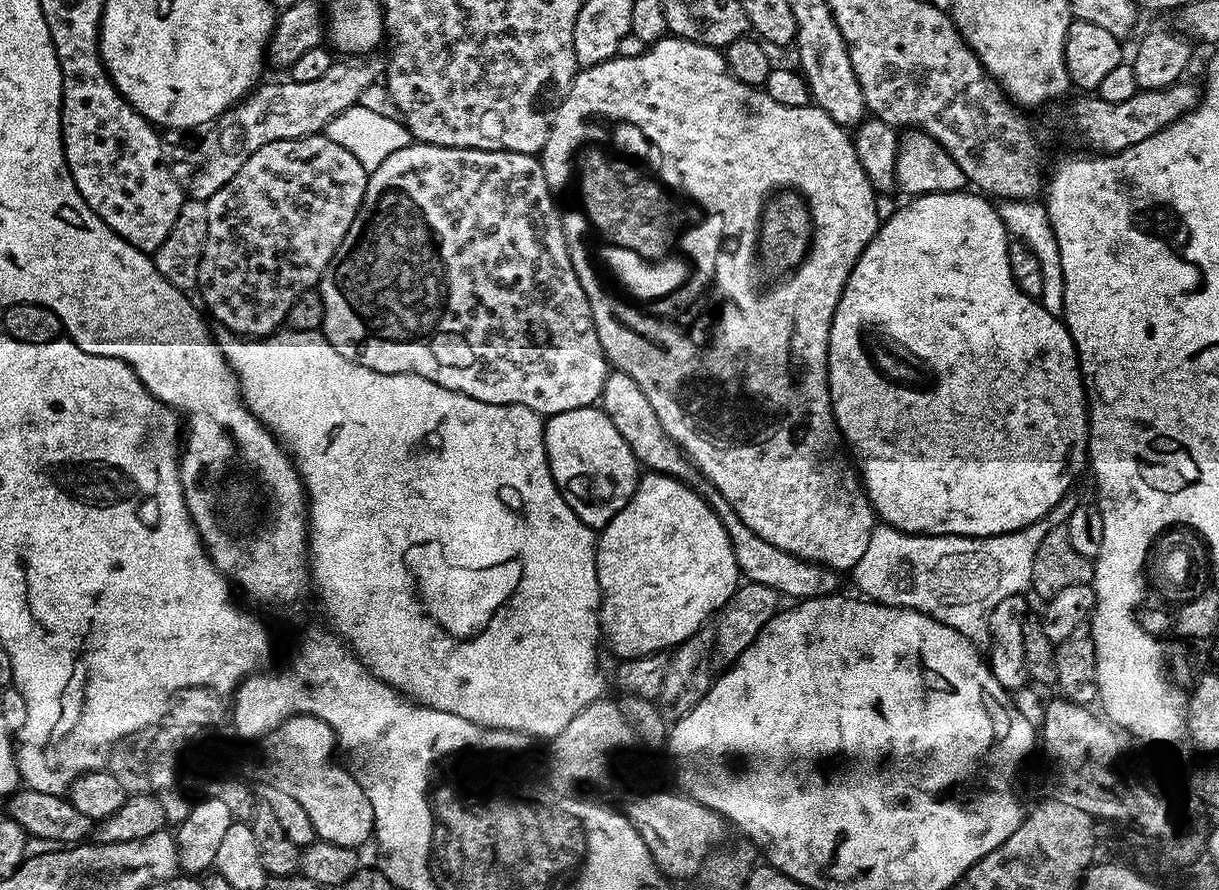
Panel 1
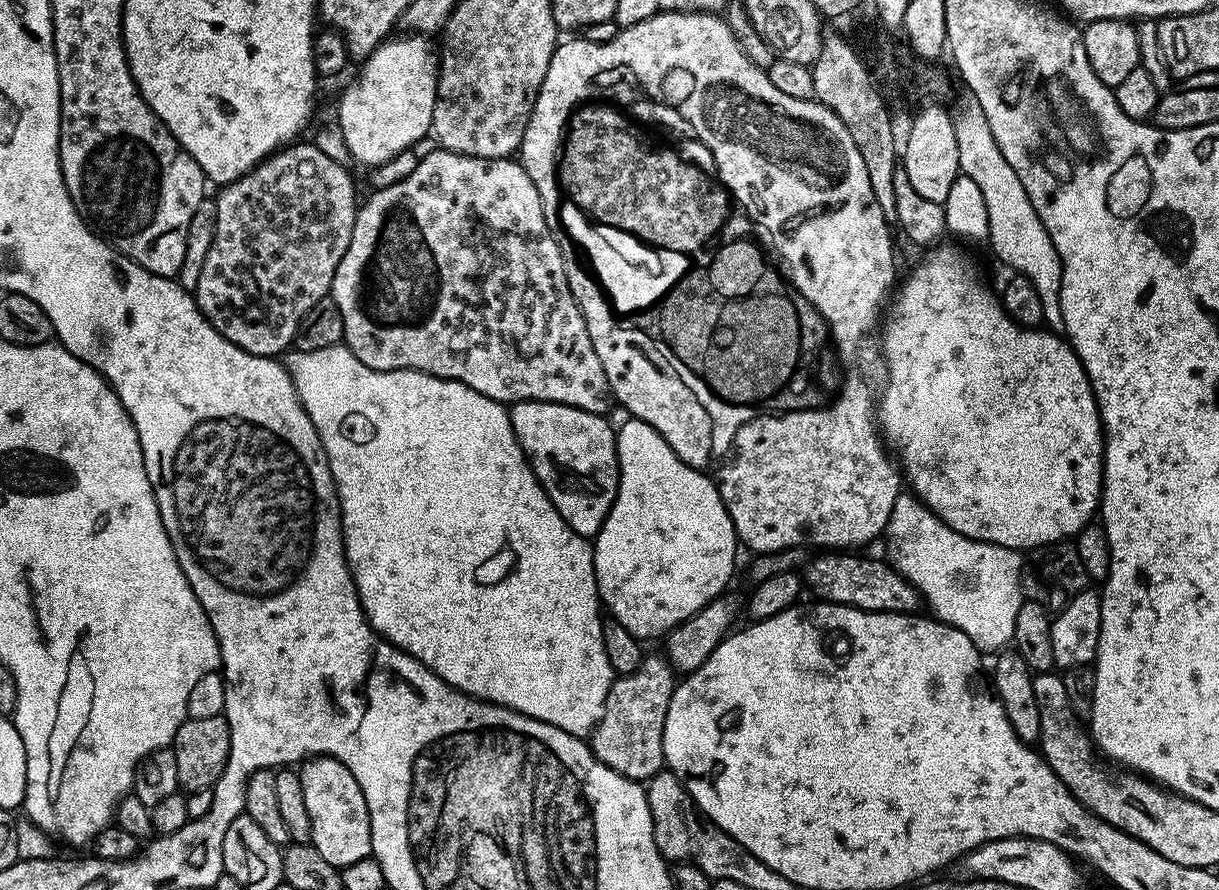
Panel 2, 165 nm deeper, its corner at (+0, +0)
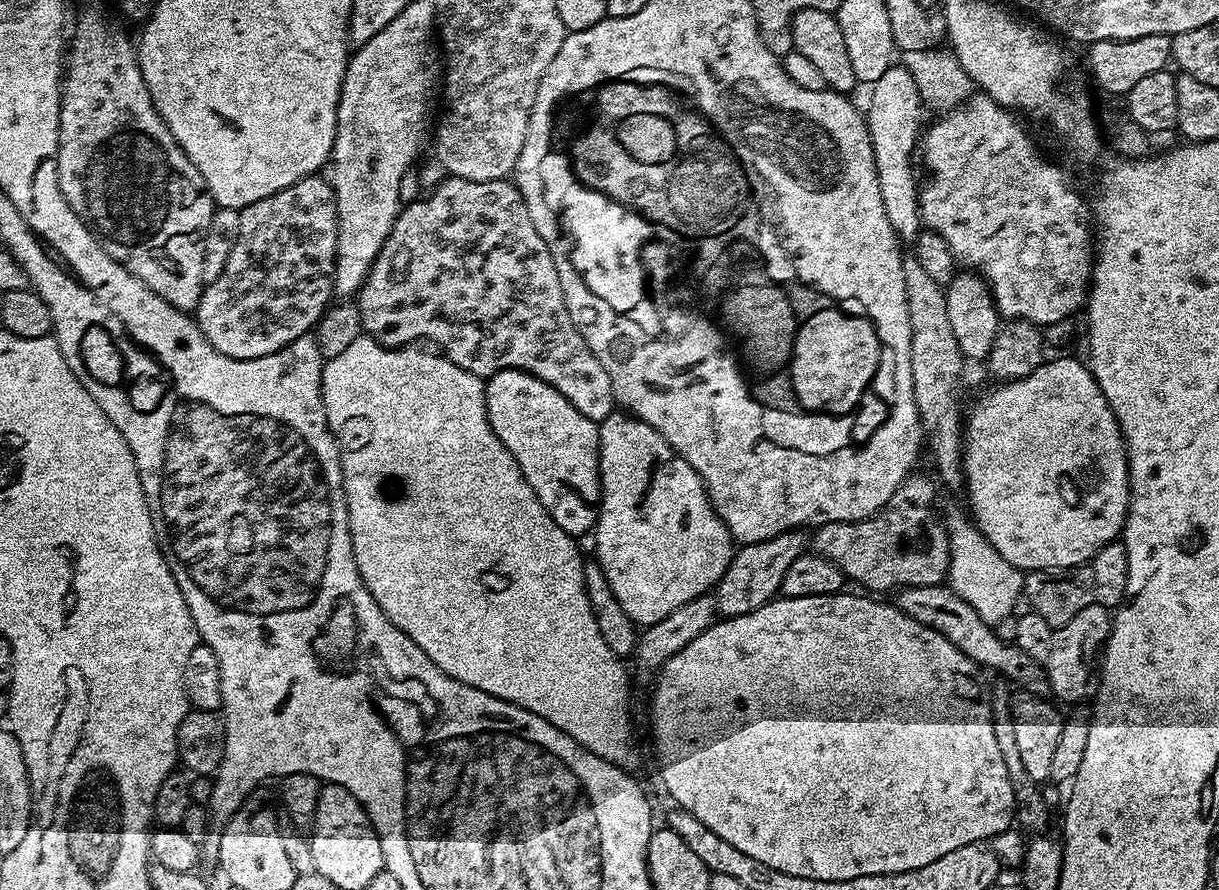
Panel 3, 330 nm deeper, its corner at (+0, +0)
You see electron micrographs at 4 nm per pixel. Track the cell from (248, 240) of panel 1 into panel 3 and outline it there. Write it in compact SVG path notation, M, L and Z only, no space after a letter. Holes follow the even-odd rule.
M309 174L240 209L238 242L234 242L234 250L230 250L226 270L222 270L214 282L204 285L204 293L194 309L196 324L214 350L239 360L253 360L274 354L299 336L309 335L329 307L336 278L338 214L336 191L322 177L320 174Z

